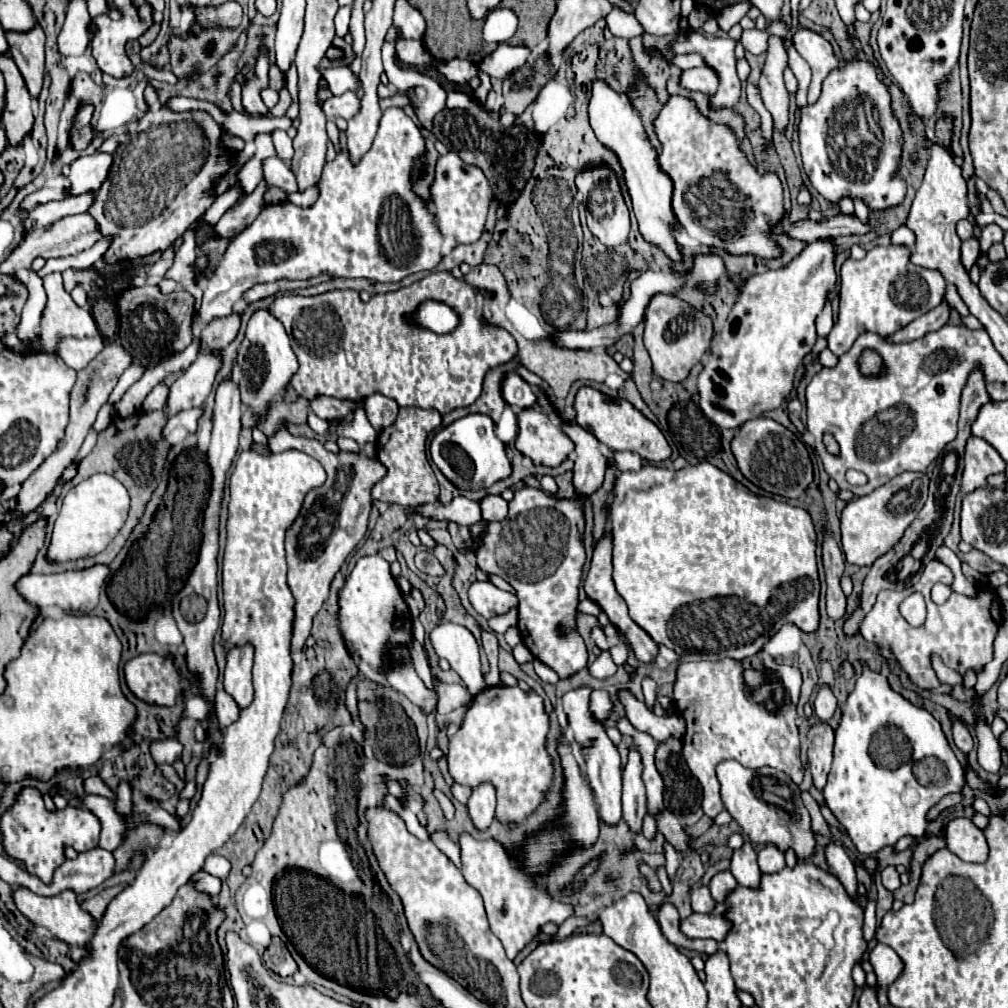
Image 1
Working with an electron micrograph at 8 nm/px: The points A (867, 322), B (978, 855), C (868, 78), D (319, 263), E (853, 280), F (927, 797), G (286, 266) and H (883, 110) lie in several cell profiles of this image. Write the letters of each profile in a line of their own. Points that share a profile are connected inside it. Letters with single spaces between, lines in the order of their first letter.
A E
B
C H
D G
F

